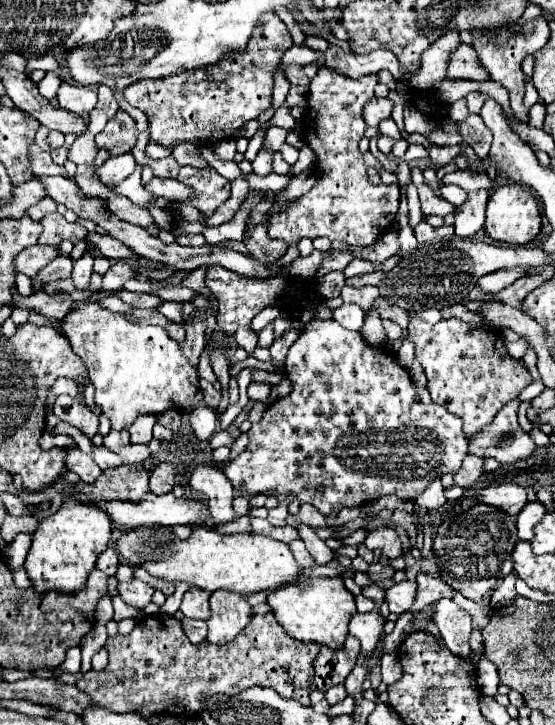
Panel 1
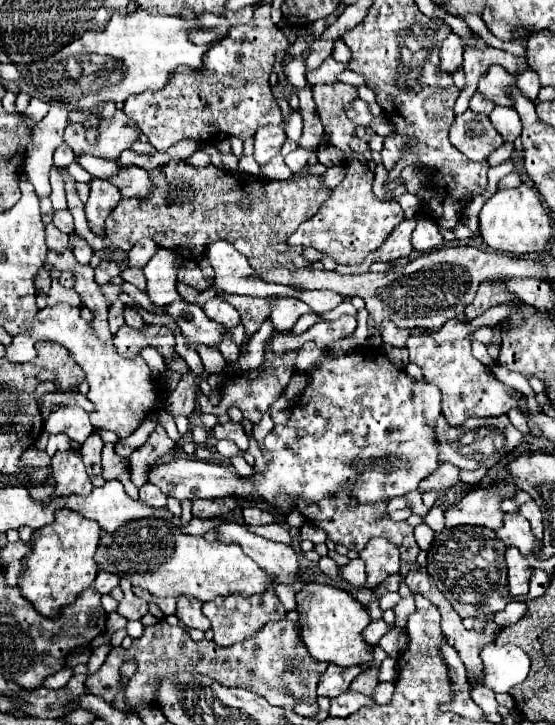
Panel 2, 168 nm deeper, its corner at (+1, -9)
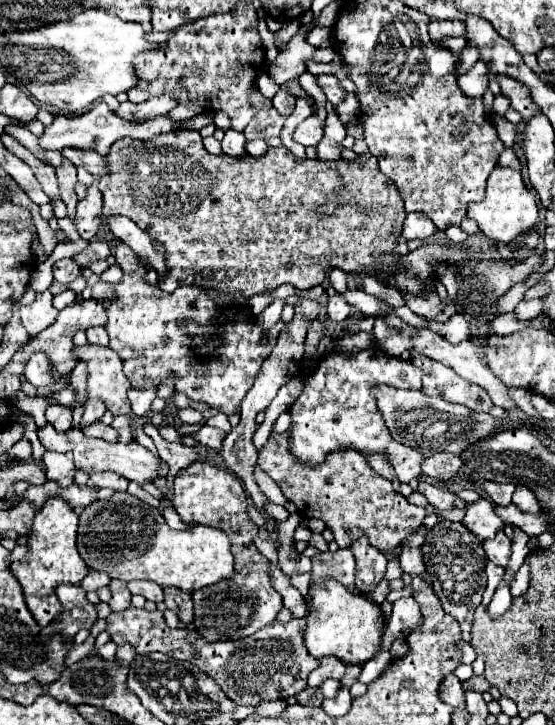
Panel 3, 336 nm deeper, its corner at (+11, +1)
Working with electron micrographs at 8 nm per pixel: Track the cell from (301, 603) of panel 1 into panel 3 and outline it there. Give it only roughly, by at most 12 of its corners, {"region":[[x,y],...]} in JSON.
{"region":[[334,578],[310,582],[304,642],[314,658],[364,664],[382,610]]}

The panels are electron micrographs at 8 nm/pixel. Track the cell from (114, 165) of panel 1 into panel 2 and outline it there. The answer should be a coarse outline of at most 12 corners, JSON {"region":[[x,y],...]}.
{"region":[[94,178],[86,202],[88,226],[104,236],[104,220],[122,200],[108,180]]}

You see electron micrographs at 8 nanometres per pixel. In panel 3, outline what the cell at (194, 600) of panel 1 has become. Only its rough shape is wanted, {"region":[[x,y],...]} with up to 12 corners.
{"region":[[164,588],[166,606],[184,622],[194,620],[188,592]]}

